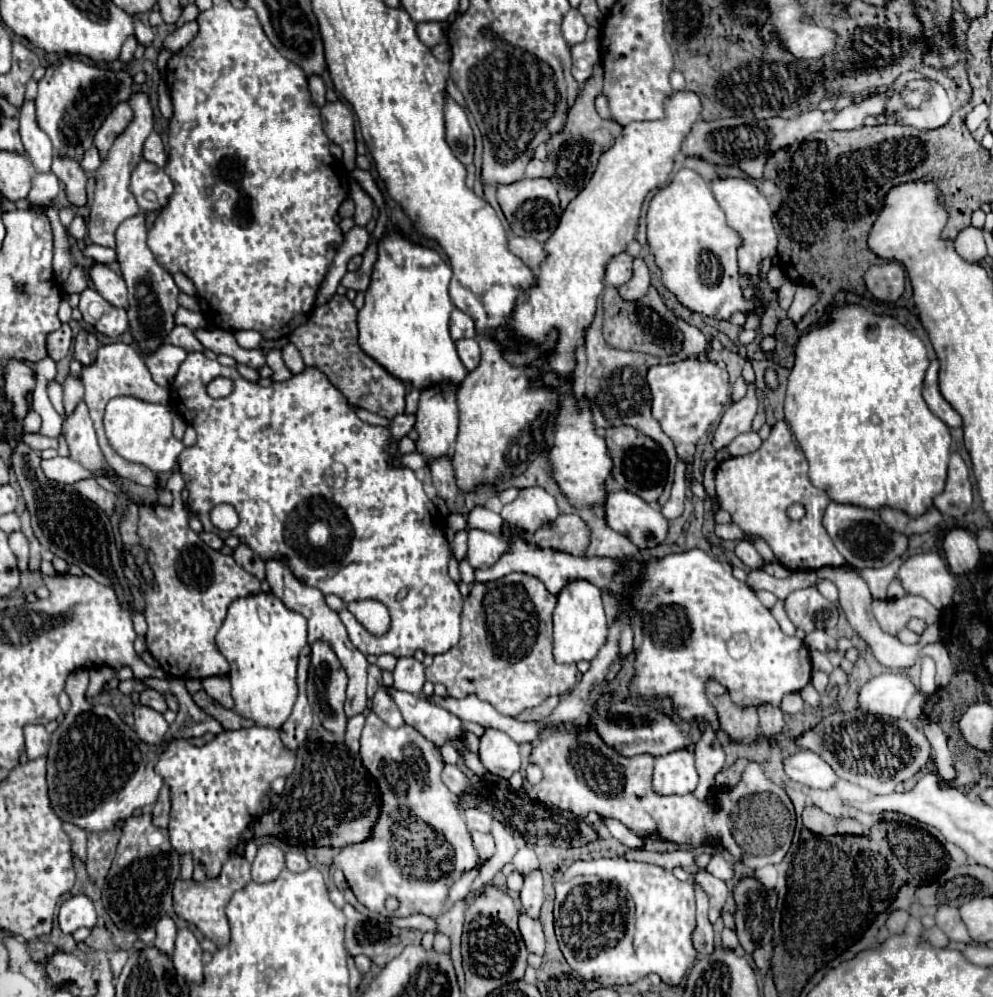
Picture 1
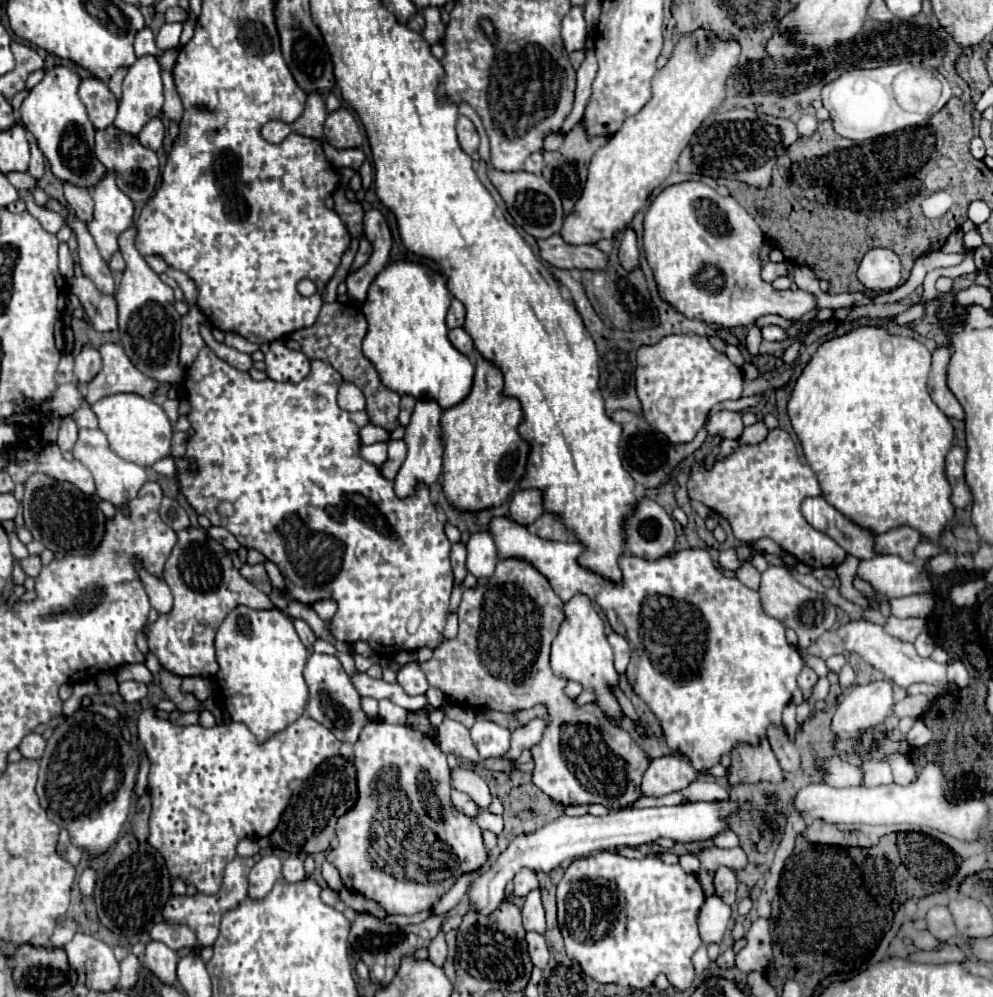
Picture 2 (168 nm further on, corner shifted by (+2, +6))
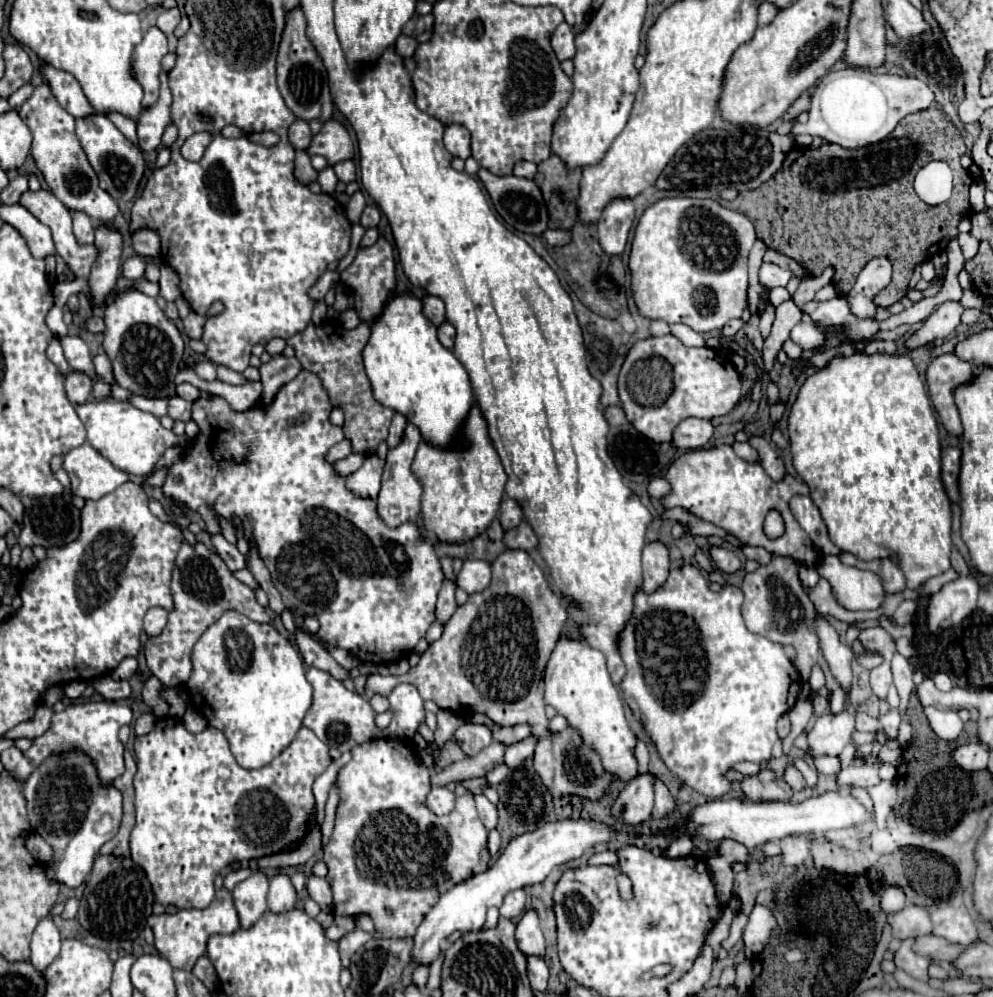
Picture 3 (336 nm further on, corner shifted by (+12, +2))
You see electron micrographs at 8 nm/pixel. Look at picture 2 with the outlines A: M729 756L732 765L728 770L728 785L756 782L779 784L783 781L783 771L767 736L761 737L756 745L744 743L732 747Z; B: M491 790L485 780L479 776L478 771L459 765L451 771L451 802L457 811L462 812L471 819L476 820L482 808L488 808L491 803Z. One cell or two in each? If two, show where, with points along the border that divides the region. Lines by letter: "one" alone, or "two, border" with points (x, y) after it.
A: one
B: two, border (451, 788), (465, 792), (481, 808)

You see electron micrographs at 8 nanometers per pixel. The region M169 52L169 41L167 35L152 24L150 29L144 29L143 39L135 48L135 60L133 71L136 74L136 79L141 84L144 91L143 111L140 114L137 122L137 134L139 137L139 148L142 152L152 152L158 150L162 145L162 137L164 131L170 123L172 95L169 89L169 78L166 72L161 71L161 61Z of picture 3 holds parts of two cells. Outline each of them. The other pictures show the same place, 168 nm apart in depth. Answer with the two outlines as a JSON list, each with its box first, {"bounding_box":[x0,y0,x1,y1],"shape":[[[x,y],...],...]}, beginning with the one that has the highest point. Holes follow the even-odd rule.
[{"bounding_box":[133,24,169,107],"shape":[[[152,24],[150,29],[144,29],[143,39],[135,48],[133,71],[144,91],[143,107],[156,103],[159,96],[161,61],[169,52],[167,35]]]},{"bounding_box":[137,71,172,153],"shape":[[[161,71],[159,80],[160,90],[158,100],[150,107],[143,107],[143,111],[137,122],[139,148],[143,153],[152,152],[161,147],[164,131],[172,122],[172,95],[166,72]]]}]

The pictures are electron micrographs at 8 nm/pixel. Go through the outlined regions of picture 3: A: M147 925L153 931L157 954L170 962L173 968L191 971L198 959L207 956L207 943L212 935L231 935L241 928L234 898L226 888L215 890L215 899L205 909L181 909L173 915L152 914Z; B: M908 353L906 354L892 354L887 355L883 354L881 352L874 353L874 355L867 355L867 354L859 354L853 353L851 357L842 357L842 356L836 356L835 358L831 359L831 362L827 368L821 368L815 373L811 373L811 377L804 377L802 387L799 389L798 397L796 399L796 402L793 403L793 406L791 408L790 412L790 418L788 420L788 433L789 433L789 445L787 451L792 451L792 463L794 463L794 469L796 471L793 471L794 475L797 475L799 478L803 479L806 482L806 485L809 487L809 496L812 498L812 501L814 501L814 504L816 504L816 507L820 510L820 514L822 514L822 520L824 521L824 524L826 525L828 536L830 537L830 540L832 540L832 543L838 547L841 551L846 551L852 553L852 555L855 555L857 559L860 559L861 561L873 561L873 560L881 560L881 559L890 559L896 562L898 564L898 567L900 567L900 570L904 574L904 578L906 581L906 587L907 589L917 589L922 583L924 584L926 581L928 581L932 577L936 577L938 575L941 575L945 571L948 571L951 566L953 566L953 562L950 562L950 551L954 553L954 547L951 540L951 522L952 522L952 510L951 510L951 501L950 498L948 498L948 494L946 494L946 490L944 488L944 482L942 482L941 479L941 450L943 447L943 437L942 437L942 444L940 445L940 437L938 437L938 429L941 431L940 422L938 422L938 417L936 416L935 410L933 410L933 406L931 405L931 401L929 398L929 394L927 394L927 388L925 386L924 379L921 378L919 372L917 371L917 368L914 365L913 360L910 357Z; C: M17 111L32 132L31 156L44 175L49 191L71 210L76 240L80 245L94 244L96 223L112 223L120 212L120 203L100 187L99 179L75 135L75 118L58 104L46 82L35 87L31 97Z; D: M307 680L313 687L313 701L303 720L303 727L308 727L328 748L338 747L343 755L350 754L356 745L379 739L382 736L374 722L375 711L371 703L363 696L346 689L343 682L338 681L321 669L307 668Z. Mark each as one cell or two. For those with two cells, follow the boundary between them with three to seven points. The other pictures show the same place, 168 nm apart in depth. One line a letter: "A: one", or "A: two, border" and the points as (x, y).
A: one
B: one
C: two, border (71, 210), (80, 210), (96, 222)
D: one

